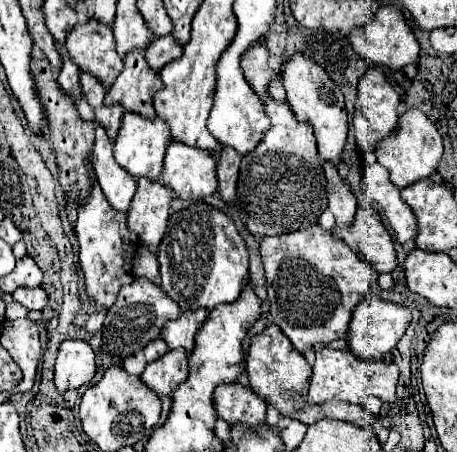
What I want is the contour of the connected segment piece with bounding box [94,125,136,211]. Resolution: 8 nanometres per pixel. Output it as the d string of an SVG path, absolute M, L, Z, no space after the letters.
M96 125L94 169L108 203L118 211L128 211L134 197L136 181L134 177L130 177L130 173L126 173L126 169L120 169L120 165L114 161L112 143L106 137L106 129L102 129L102 125Z

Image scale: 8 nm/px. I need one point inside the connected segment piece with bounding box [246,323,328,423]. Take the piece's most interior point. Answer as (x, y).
(277, 372)

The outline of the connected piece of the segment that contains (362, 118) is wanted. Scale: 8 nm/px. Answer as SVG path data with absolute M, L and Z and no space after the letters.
M368 67L368 71L362 75L358 83L358 101L356 101L356 113L354 113L354 131L356 131L356 143L364 151L374 151L378 141L384 139L398 121L398 103L400 95L390 83L390 79L384 75L378 67Z

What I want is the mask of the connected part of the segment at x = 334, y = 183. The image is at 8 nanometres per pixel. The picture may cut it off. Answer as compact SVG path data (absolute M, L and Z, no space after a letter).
M326 161L322 167L324 167L326 179L328 179L328 185L326 185L328 209L334 213L336 225L348 227L352 217L354 217L354 213L356 213L356 209L358 209L358 197L344 183L344 179L338 175L336 167L330 165L330 161Z

